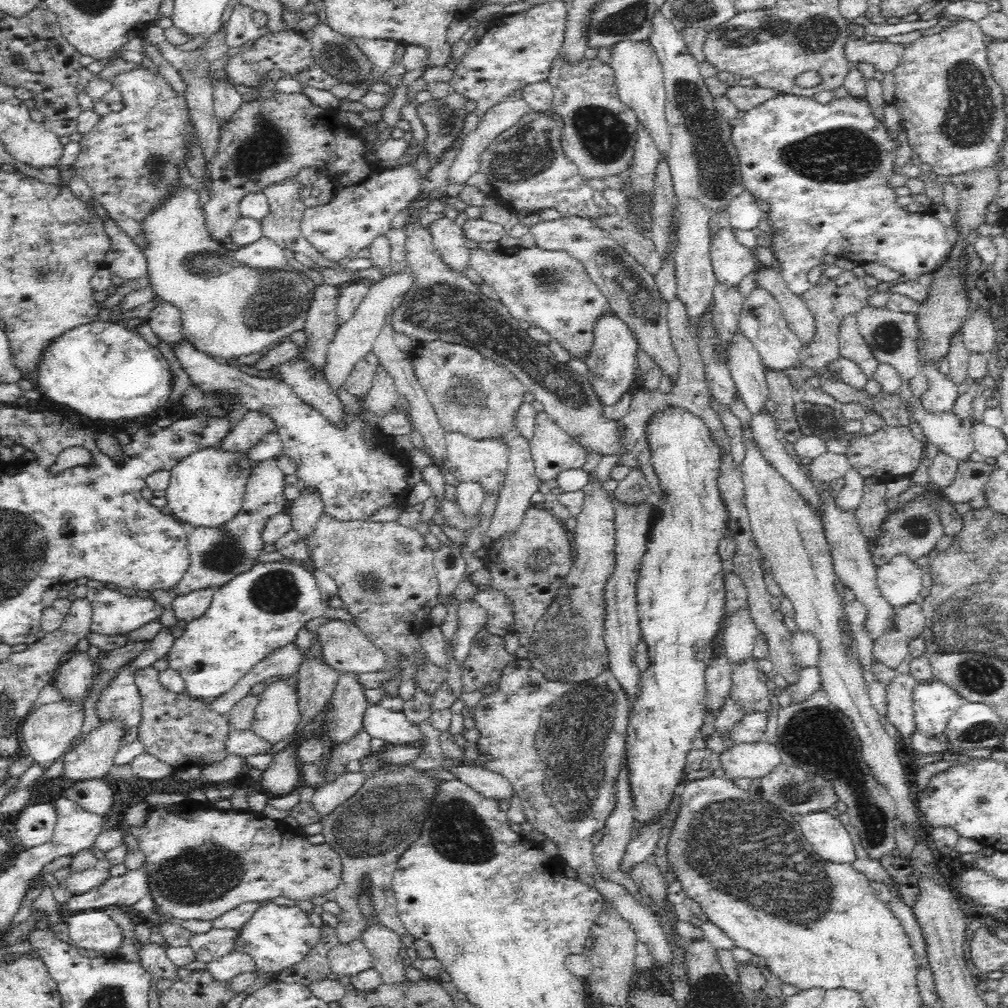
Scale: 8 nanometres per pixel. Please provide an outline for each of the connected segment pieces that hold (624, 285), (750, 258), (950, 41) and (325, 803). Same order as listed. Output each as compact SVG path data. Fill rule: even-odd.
M578 216L561 217L558 220L541 221L527 230L536 240L536 247L548 251L565 251L576 261L582 262L588 279L596 285L610 303L615 314L632 331L639 349L652 357L652 362L660 368L662 376L670 378L672 384L678 382L680 374L679 357L672 345L667 323L667 306L658 294L653 274L622 249L608 233L594 227L589 218Z
M718 228L710 235L710 257L718 282L739 286L740 282L760 266L752 249L738 242L735 230Z
M972 20L958 22L958 24L954 24L954 26L946 27L942 32L939 31L906 44L904 56L902 56L902 60L900 60L898 66L893 70L895 78L895 99L893 100L893 106L898 110L897 114L901 117L901 126L903 126L907 133L909 146L912 150L918 152L921 163L930 164L933 172L940 176L953 177L959 174L970 174L970 172L978 172L980 170L986 170L986 168L996 168L996 166L1000 166L1000 164L1002 164L1000 168L1005 167L1001 149L1007 137L1007 114L1005 111L1007 105L1004 99L1003 88L996 82L992 71L989 69L987 46L984 44L984 36L983 30L976 22Z
M346 772L315 789L310 800L312 808L322 817L328 816L348 797L354 796L367 779L364 772Z

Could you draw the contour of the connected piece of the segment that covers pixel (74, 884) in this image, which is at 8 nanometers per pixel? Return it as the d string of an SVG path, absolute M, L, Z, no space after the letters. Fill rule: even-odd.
M104 857L96 863L94 870L76 871L70 868L68 877L58 881L58 886L66 888L71 894L82 894L98 885L102 886L108 878L112 877L110 870L115 867L116 865Z

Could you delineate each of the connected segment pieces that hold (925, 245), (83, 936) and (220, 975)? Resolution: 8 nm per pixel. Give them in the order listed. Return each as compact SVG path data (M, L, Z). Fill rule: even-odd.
M783 93L782 96L776 96L776 98L767 100L760 104L760 106L756 106L756 108L747 110L743 118L736 121L732 126L731 141L733 147L736 148L737 165L739 166L743 185L755 196L755 199L761 199L770 205L767 220L771 227L769 247L774 258L780 262L783 271L783 282L793 294L800 296L812 287L810 272L816 266L823 264L826 255L832 255L838 259L843 258L850 260L858 266L867 262L875 262L878 265L886 266L900 273L900 275L907 280L914 280L921 275L936 272L945 262L946 258L950 256L955 244L958 242L956 236L952 234L952 232L954 232L954 230L952 230L952 223L950 223L950 230L948 230L948 227L934 218L933 215L926 212L912 214L907 211L907 208L899 207L896 203L898 196L895 194L894 188L890 186L888 182L892 174L897 171L894 170L893 166L900 142L898 142L897 139L893 140L890 138L886 126L883 125L882 121L874 117L870 103L868 103L866 97L856 100L855 98L846 96L840 99L834 98L827 104L820 104L813 97L806 98L805 96Z
M104 910L80 911L67 916L65 919L72 946L84 948L84 950L94 950L100 952L107 958L116 956L116 950L120 948L124 940L125 932Z
M236 949L207 965L207 970L216 980L228 980L244 973L257 973L254 957L250 953Z

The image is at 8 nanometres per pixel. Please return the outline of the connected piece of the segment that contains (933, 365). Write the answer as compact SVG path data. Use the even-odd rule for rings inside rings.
M927 360L920 364L920 374L927 380L926 390L921 399L922 405L930 411L952 409L958 394L958 385L949 374L942 374L937 361Z

